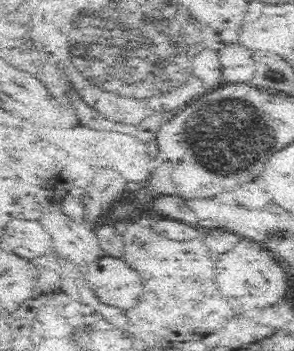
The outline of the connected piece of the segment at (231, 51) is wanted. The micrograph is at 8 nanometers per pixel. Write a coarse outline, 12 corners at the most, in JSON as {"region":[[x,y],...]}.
{"region":[[238,41],[222,47],[223,78],[248,82],[253,52]]}

